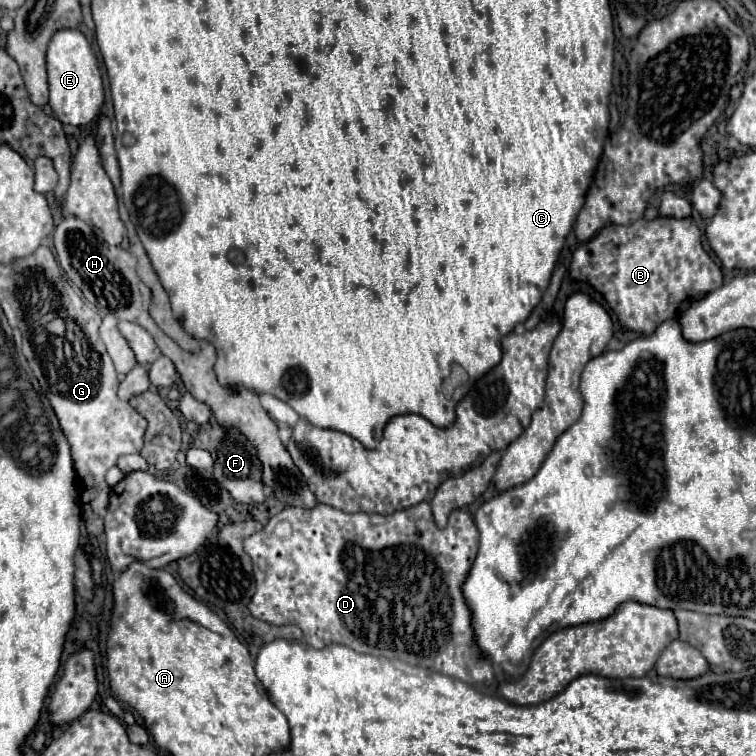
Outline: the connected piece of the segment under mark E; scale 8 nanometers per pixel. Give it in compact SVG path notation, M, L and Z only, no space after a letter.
M61 29L49 41L47 49L47 75L49 75L49 107L53 117L69 125L87 125L93 121L105 101L105 89L97 57L90 43L77 29Z

